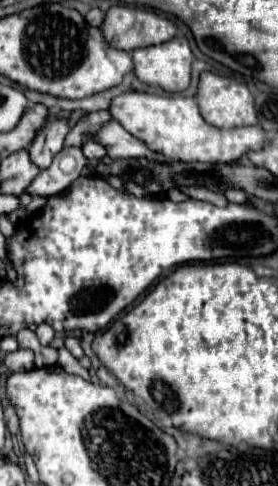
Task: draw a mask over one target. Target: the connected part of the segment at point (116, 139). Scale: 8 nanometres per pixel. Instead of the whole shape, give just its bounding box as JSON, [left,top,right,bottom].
[95,120,163,160]

